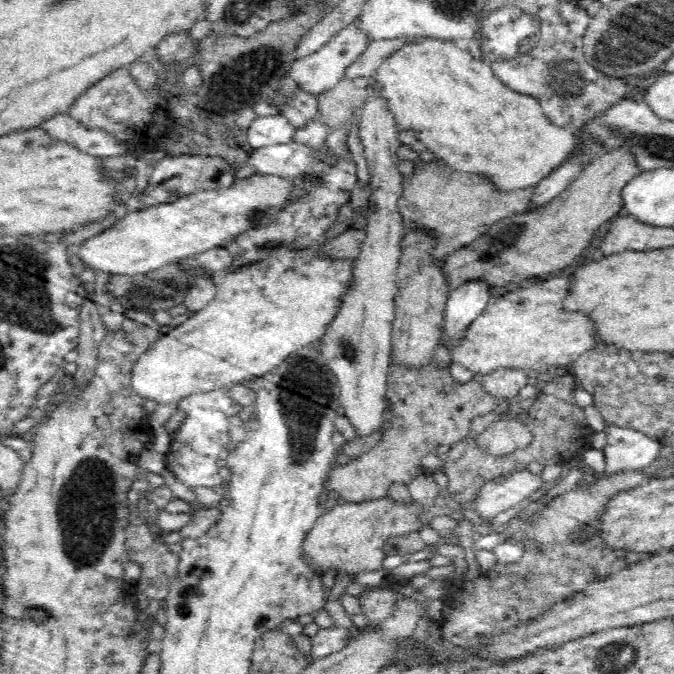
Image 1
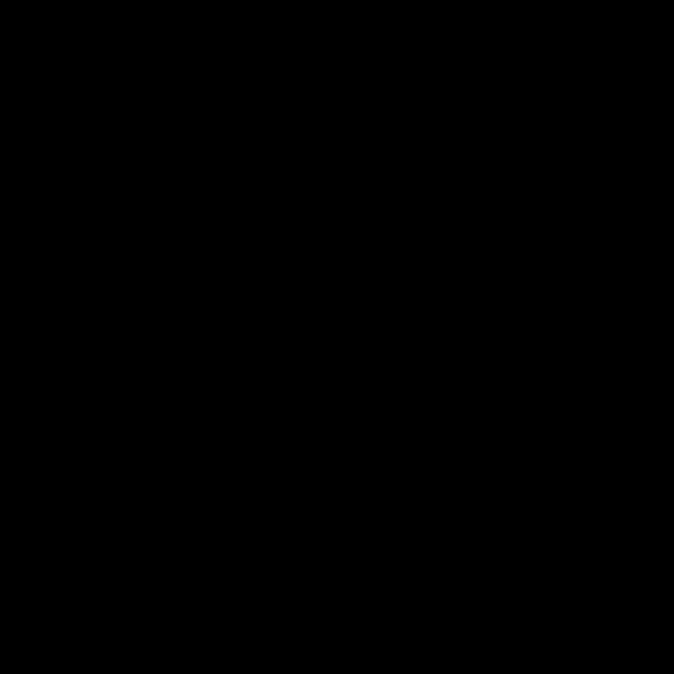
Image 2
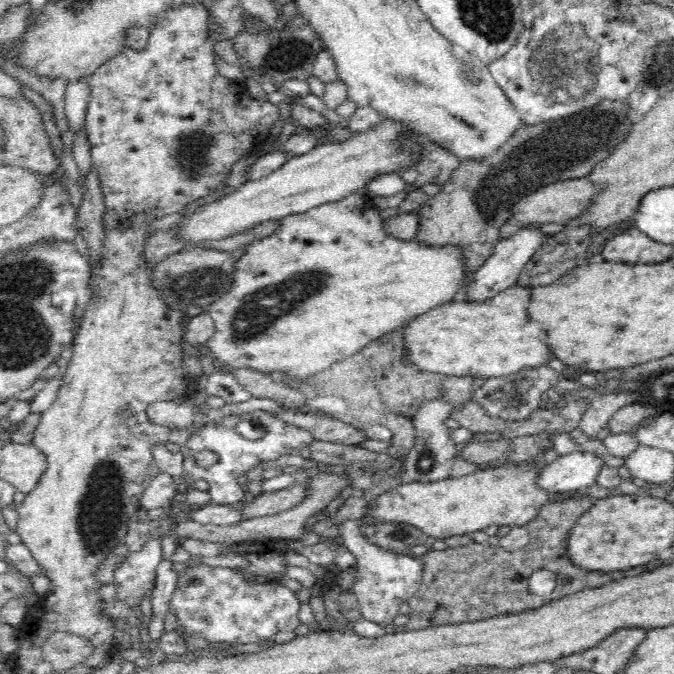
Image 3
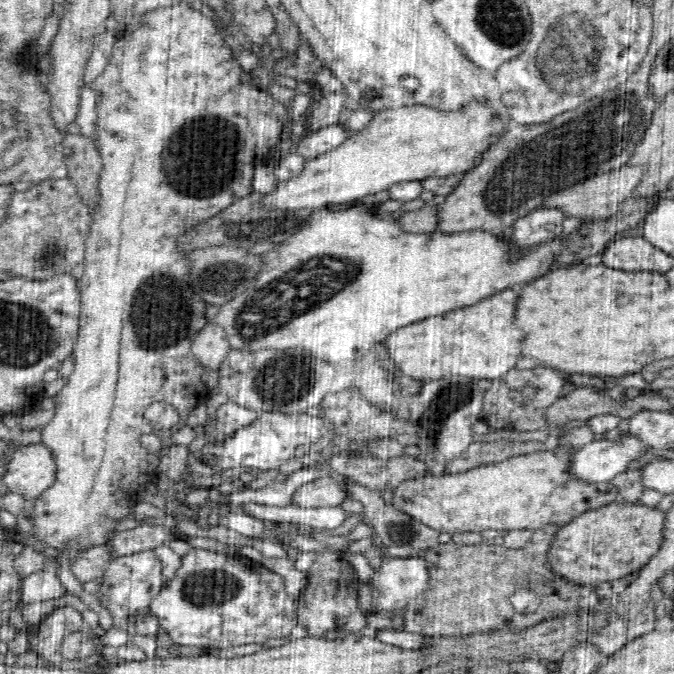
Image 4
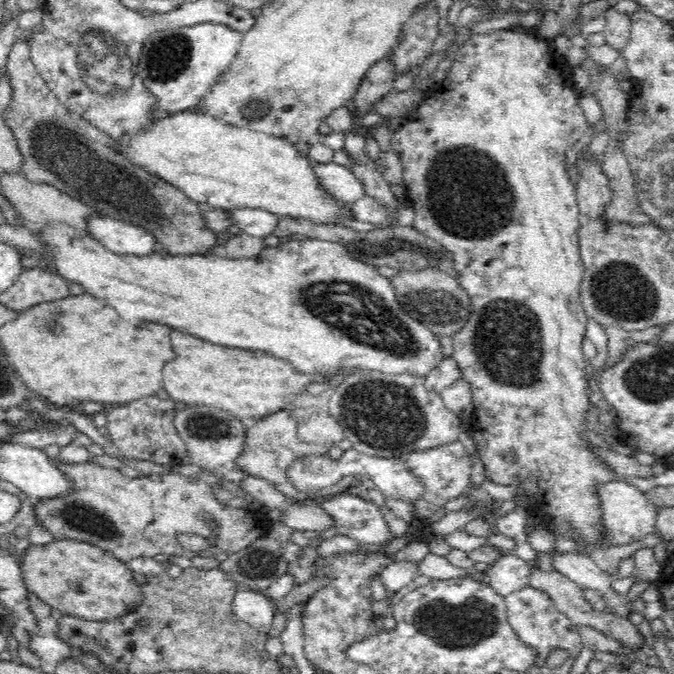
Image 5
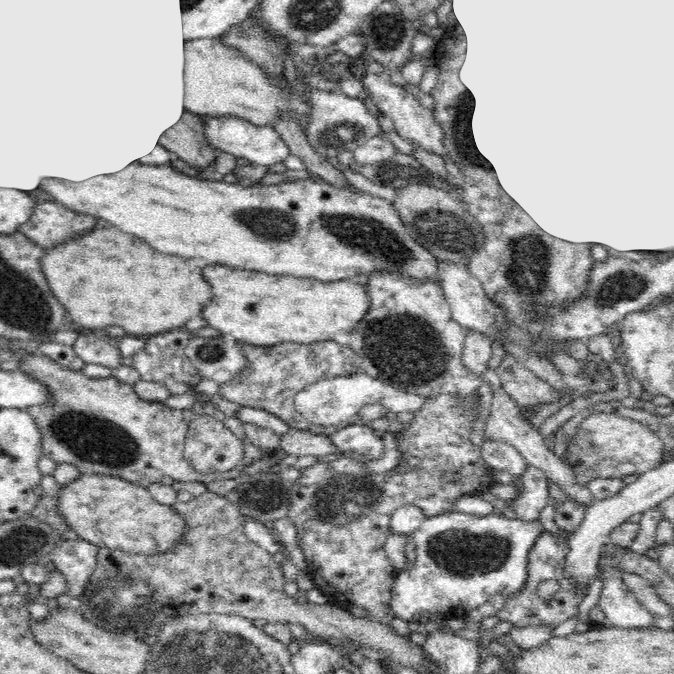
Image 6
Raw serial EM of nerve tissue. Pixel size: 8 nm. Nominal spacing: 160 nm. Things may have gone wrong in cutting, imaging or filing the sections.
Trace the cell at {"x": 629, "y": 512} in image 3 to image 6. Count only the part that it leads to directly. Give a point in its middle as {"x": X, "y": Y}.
{"x": 109, "y": 513}

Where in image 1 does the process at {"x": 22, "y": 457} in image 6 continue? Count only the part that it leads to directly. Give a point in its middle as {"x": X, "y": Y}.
{"x": 626, "y": 450}

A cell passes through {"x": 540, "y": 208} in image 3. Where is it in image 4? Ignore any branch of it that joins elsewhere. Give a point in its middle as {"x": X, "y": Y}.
{"x": 602, "y": 197}

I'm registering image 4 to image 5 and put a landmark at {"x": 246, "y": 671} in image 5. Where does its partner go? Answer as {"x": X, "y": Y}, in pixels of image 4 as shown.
{"x": 422, "y": 642}

